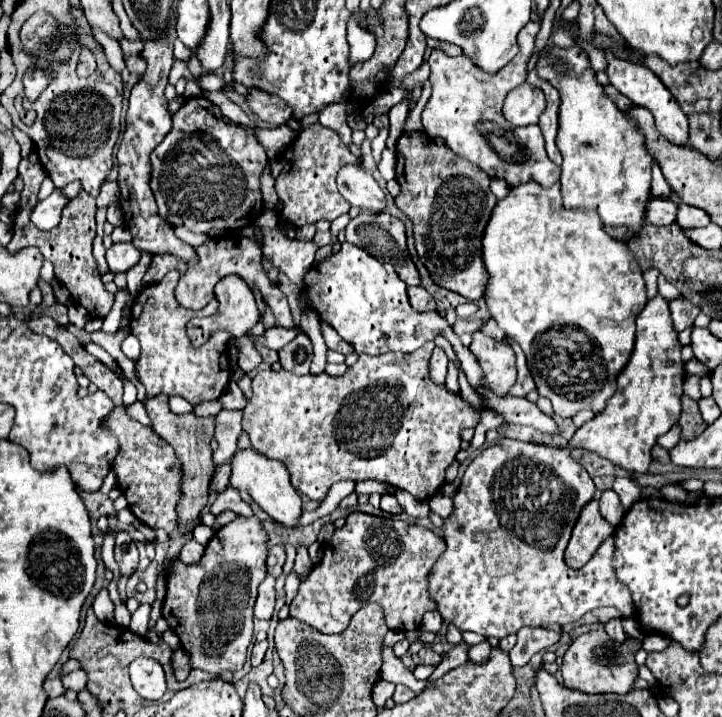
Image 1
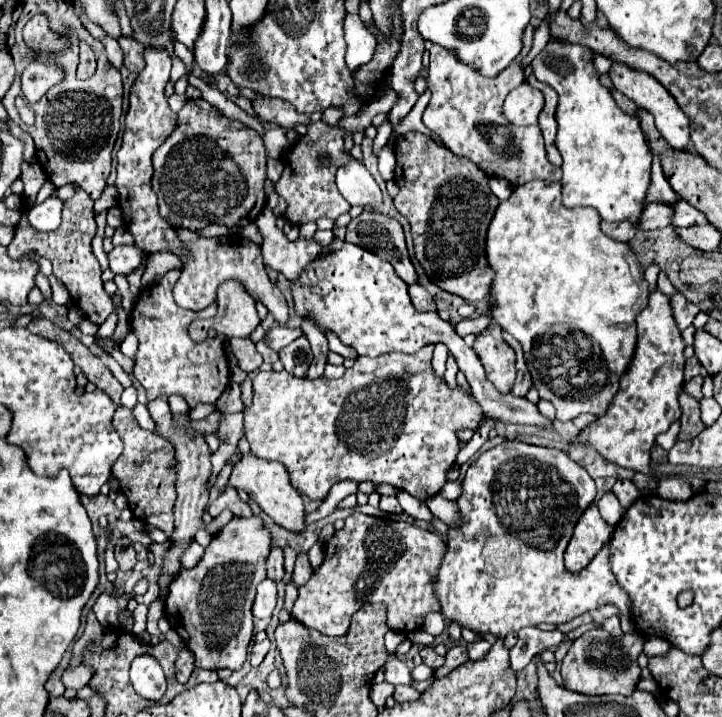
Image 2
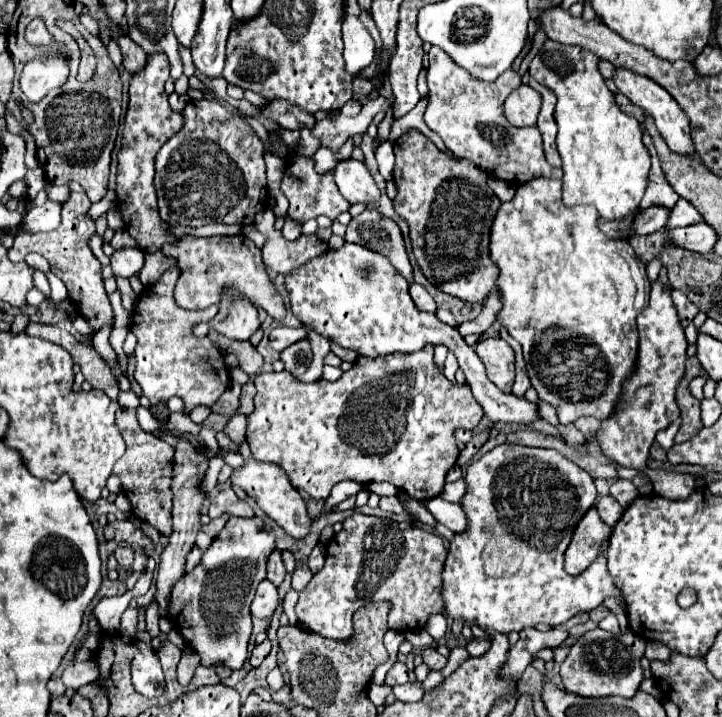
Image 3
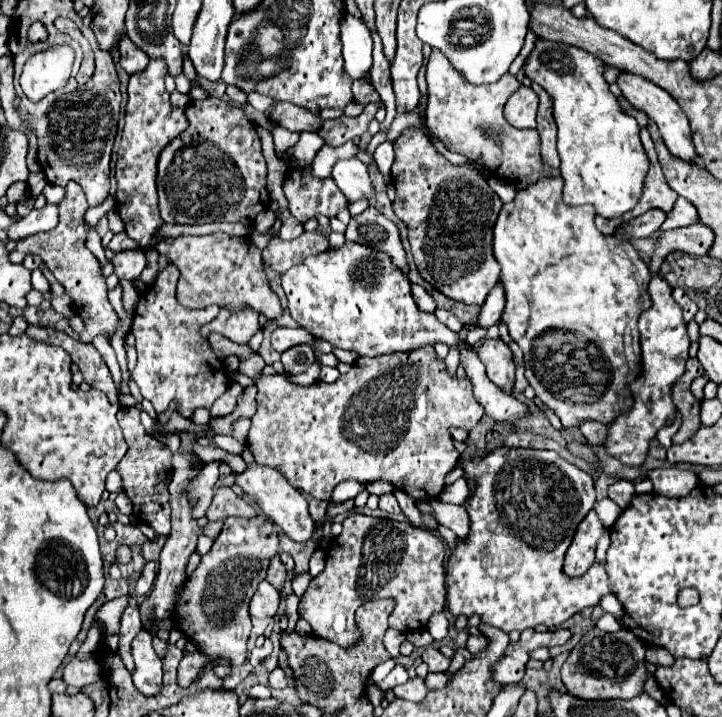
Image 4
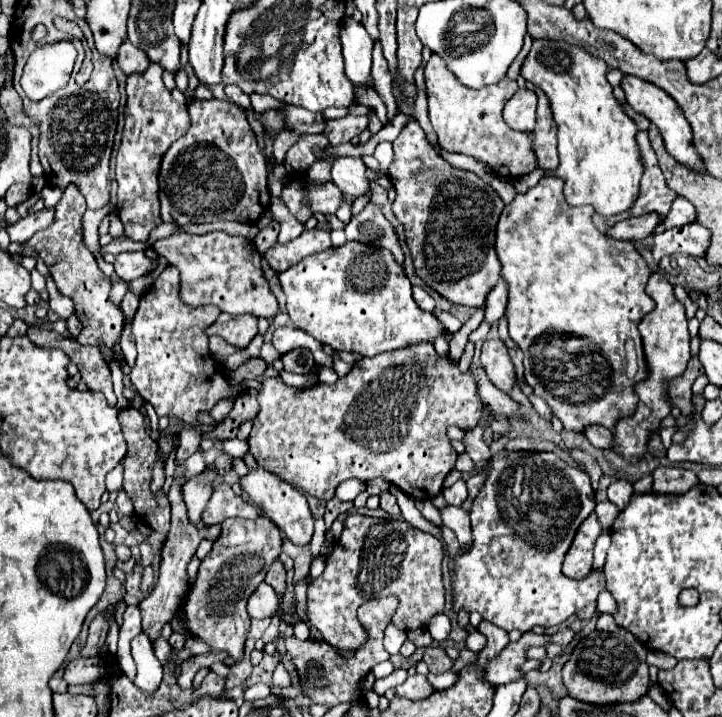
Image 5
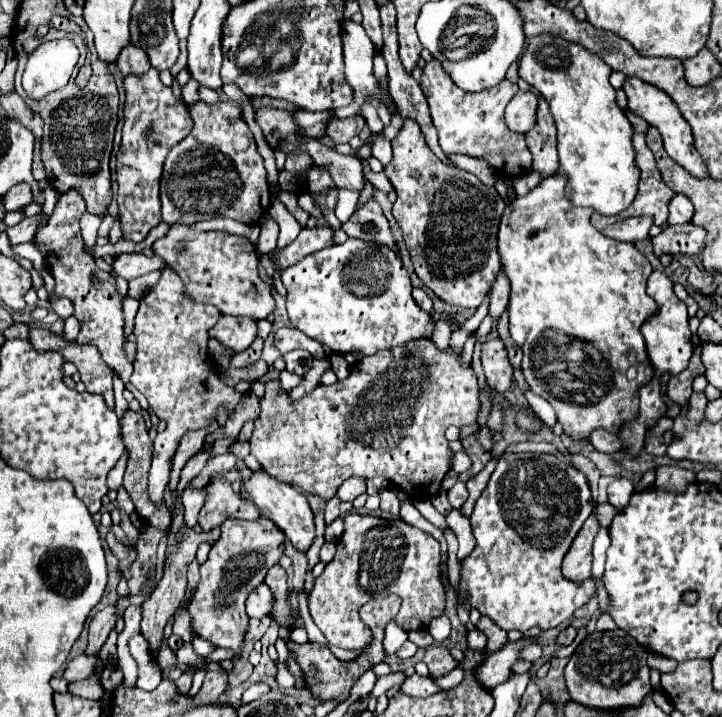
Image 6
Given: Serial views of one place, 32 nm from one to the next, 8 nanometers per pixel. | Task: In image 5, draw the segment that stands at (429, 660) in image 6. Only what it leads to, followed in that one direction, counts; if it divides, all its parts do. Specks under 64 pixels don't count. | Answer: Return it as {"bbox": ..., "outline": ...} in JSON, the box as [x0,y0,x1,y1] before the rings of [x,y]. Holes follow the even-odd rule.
{"bbox":[422,646,454,674],"outline":[[[430,646],[424,652],[424,658],[422,660],[428,664],[428,668],[430,668],[432,674],[444,674],[444,672],[448,672],[454,666],[454,660],[446,654],[444,648],[432,648]]]}

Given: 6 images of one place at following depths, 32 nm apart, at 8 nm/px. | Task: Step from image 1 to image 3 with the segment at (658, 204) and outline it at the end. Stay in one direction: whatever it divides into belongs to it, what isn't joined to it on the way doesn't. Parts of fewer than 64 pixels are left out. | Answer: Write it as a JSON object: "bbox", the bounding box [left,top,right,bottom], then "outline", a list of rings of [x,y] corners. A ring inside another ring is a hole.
{"bbox":[632,208,668,236],"outline":[[[648,208],[648,212],[642,212],[642,214],[638,214],[634,218],[632,230],[634,230],[636,236],[640,236],[640,234],[652,234],[652,232],[664,228],[666,220],[668,220],[668,212],[664,212],[660,208]]]}

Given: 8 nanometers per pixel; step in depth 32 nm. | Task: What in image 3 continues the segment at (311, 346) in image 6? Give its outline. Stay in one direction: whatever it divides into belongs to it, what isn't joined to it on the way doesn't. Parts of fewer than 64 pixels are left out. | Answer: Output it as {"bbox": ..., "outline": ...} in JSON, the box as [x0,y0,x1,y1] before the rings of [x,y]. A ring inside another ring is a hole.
{"bbox":[270,326,308,352],"outline":[[[276,326],[270,332],[270,346],[276,352],[282,352],[290,344],[296,344],[300,340],[308,340],[308,334],[304,328],[286,328],[286,326]]]}

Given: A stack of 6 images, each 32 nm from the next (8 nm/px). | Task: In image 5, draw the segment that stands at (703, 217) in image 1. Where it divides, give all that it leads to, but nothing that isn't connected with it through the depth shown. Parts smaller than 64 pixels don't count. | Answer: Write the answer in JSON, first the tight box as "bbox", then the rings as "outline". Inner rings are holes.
{"bbox":[653,196,696,234],"outline":[[[676,196],[674,202],[672,202],[672,208],[664,220],[664,224],[658,225],[653,234],[662,233],[668,228],[674,228],[674,226],[684,226],[684,224],[692,224],[696,218],[696,210],[692,206],[692,202],[688,202],[684,196]]]}

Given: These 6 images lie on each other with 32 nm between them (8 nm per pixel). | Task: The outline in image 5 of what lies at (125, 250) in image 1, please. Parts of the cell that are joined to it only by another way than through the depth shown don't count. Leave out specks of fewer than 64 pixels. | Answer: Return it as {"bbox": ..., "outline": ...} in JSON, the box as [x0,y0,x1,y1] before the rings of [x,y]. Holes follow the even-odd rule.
{"bbox":[114,252,156,282],"outline":[[[126,252],[126,254],[118,254],[114,260],[114,272],[130,282],[134,278],[140,278],[148,272],[152,272],[156,268],[156,262],[146,258],[144,252]]]}

